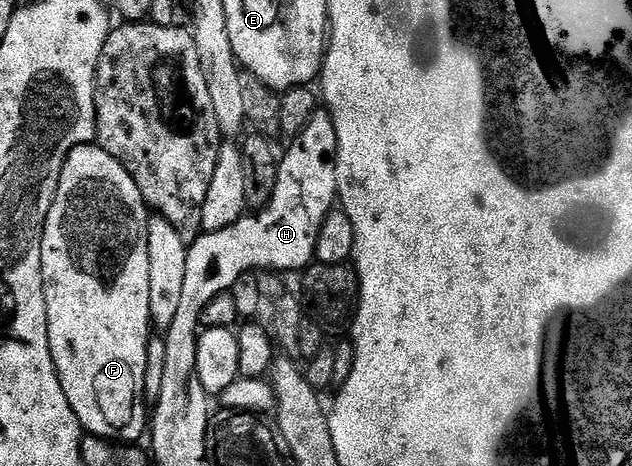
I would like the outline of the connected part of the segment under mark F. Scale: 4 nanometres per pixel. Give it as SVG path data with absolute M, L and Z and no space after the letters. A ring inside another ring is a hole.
M85 143L82 147L71 149L67 161L61 170L59 185L55 193L55 201L47 213L45 232L41 242L41 272L45 286L47 301L47 333L51 341L51 357L57 370L59 381L63 385L63 393L67 393L67 401L71 401L71 409L75 409L75 417L81 422L82 428L90 435L98 435L101 439L124 441L130 445L138 442L137 438L147 431L147 415L141 412L141 399L147 373L147 351L151 338L151 269L147 265L146 226L151 218L145 205L145 198L139 193L129 170L111 157L99 145Z

